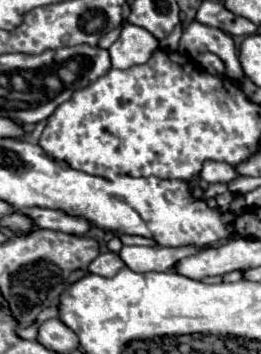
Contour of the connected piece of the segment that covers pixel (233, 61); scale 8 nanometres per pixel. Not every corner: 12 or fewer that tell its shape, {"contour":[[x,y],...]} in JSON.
{"contour":[[192,21],[180,53],[214,53],[226,75],[242,79],[234,39],[218,27]]}

